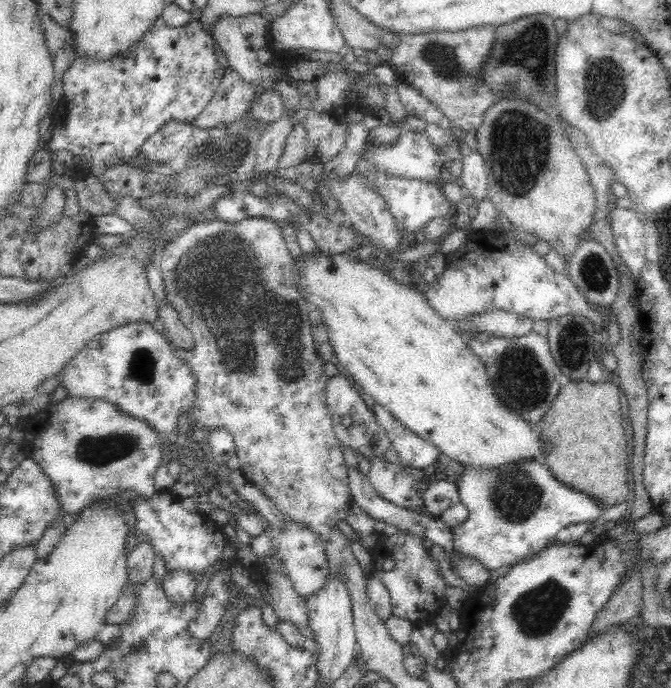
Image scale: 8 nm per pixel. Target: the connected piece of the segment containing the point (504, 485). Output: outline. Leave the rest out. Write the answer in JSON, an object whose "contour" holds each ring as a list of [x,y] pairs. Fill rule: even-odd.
{"contour":[[[528,460],[528,464],[520,462],[492,470],[464,466],[462,475],[457,478],[455,484],[459,500],[466,505],[468,518],[462,524],[452,527],[455,554],[464,558],[475,558],[489,571],[496,570],[500,566],[516,565],[548,547],[555,541],[559,530],[580,522],[593,523],[600,517],[605,509],[600,505],[600,501],[596,501],[588,493],[564,485],[548,470],[547,466],[532,460]]]}

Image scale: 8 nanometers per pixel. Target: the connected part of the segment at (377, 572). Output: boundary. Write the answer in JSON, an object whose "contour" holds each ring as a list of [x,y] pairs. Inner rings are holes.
{"contour":[[[398,530],[388,536],[380,535],[374,546],[371,576],[379,578],[389,592],[393,616],[408,620],[413,628],[432,623],[440,610],[446,606],[444,590],[447,587],[438,571],[438,564],[428,552],[428,543],[420,535],[410,535]]]}

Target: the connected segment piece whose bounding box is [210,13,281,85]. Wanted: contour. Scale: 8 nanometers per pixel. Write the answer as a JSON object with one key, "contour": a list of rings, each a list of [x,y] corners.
{"contour":[[[253,14],[243,17],[219,16],[210,28],[211,37],[218,44],[222,54],[230,66],[250,85],[257,85],[260,81],[274,79],[281,76],[281,71],[274,66],[262,64],[257,59],[258,50],[268,45],[270,22],[262,14]]]}

